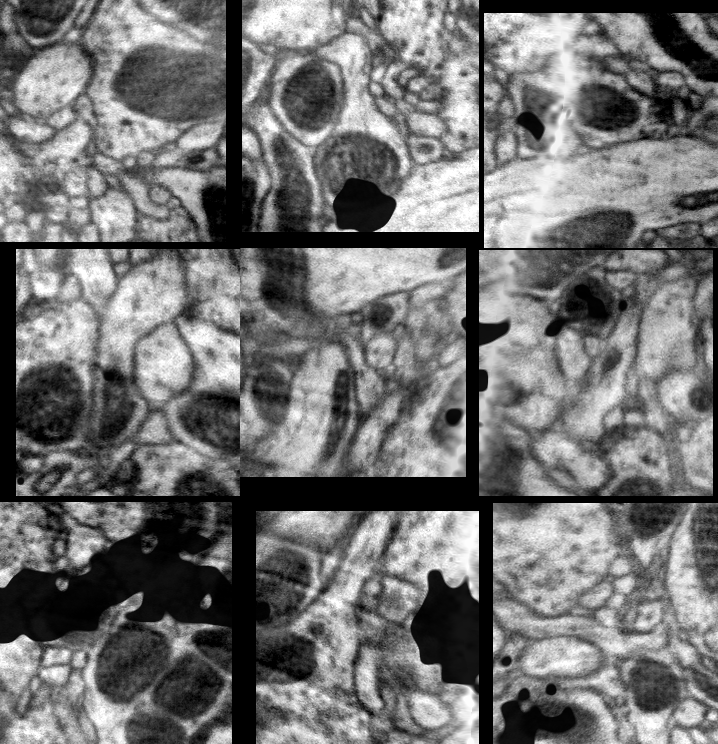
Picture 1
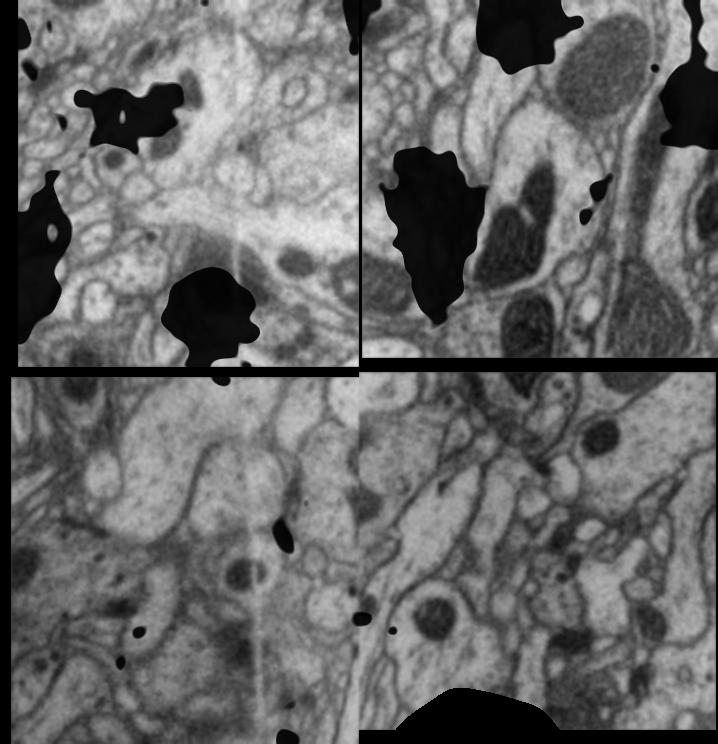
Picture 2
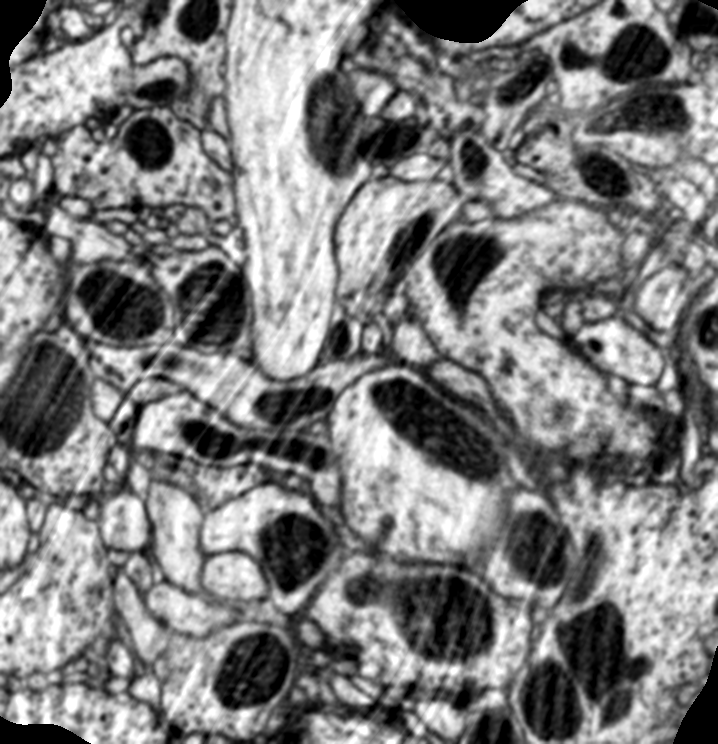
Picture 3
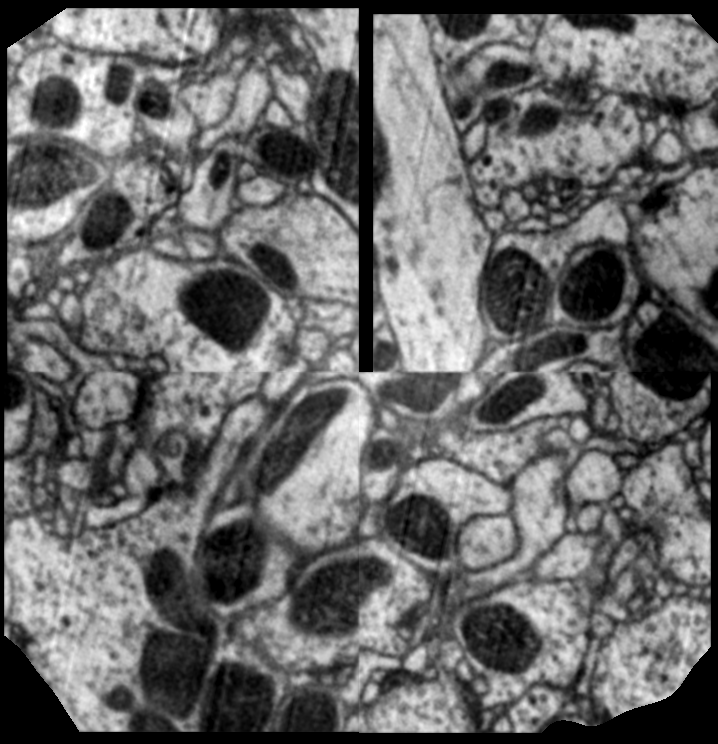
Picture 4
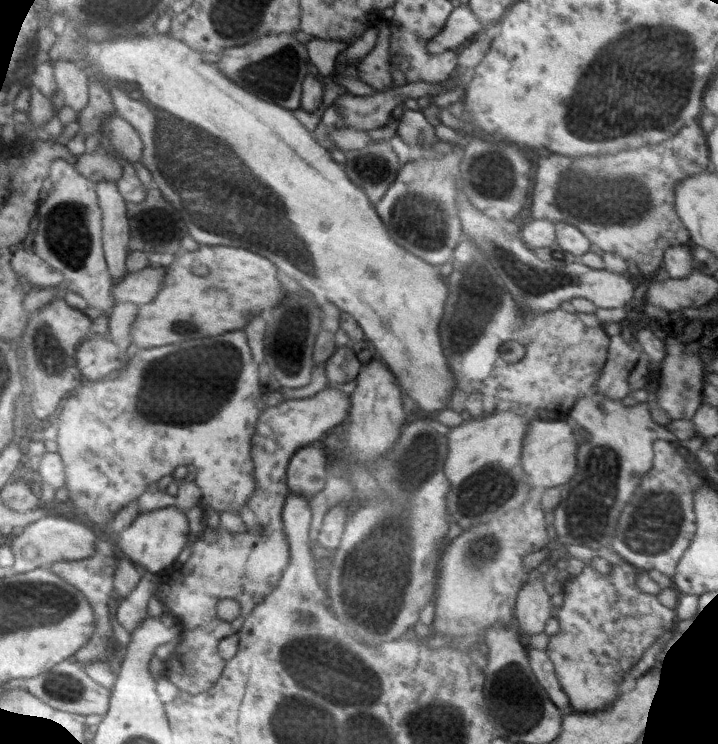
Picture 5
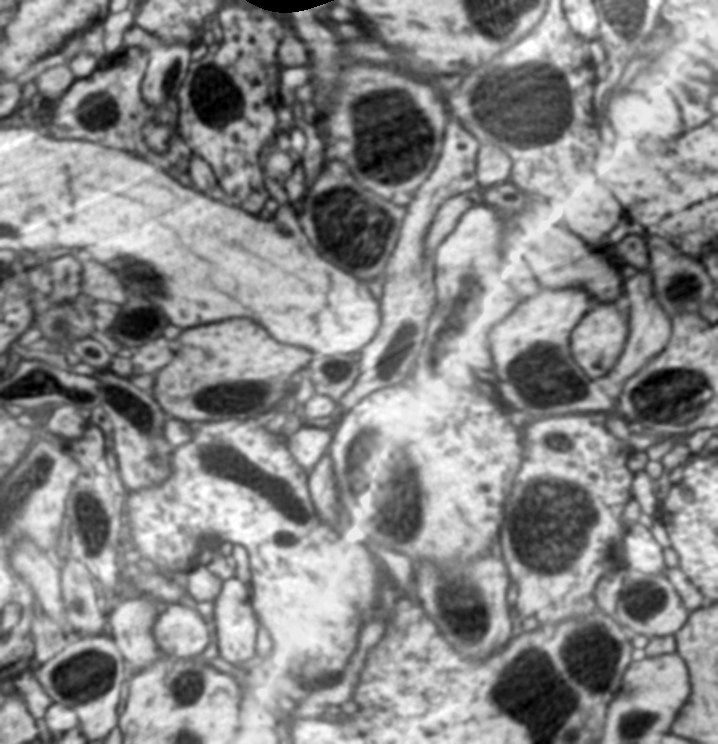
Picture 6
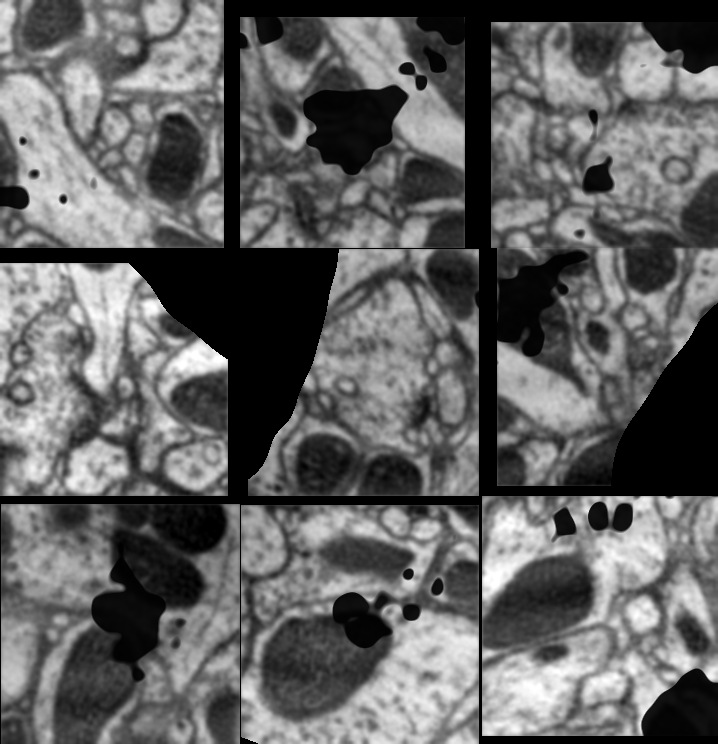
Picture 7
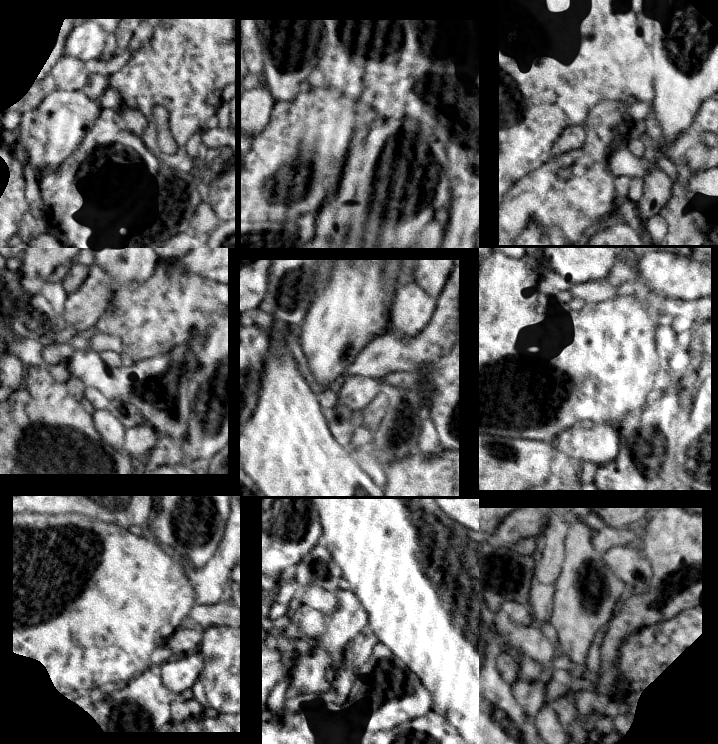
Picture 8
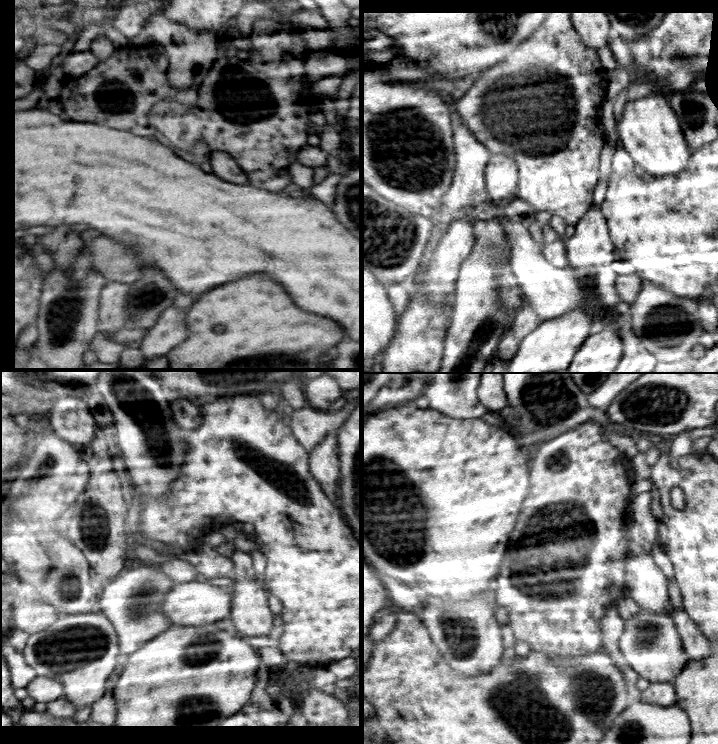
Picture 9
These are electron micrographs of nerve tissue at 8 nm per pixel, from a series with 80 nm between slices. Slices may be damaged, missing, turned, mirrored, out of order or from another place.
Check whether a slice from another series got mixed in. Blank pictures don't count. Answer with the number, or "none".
2

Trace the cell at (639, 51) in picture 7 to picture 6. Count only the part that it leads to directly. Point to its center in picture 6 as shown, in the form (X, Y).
(596, 346)

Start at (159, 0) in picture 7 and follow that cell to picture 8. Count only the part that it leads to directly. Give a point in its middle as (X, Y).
(412, 307)

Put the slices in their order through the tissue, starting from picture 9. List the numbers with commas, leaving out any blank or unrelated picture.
9, 6, 3, 4, 1, 8, 5, 7

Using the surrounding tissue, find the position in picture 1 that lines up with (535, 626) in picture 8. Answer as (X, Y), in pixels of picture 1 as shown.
(645, 276)

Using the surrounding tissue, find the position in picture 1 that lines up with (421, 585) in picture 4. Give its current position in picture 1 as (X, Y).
(152, 449)

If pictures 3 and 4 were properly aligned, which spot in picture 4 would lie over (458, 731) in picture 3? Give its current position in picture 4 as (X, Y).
(341, 708)

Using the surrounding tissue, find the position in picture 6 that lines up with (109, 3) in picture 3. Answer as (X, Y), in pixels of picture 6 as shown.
(116, 7)

